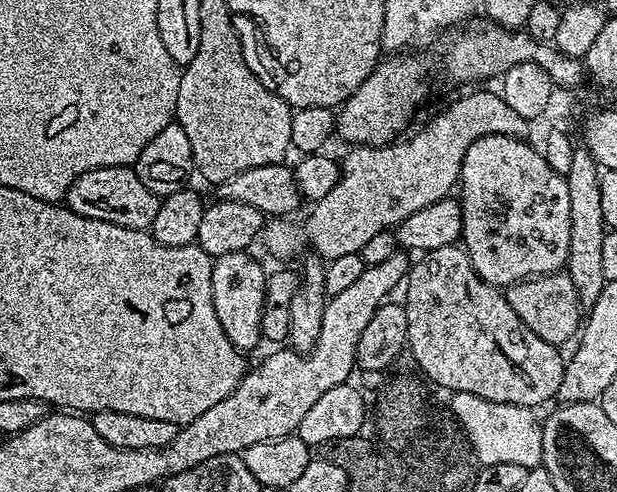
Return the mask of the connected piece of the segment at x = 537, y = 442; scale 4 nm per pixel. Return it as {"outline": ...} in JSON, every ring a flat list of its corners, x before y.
{"outline":[[455,392,449,398,449,410,459,427,467,433,471,453,479,466,521,464,535,468,543,460,543,427,529,406,501,404,469,392]]}

